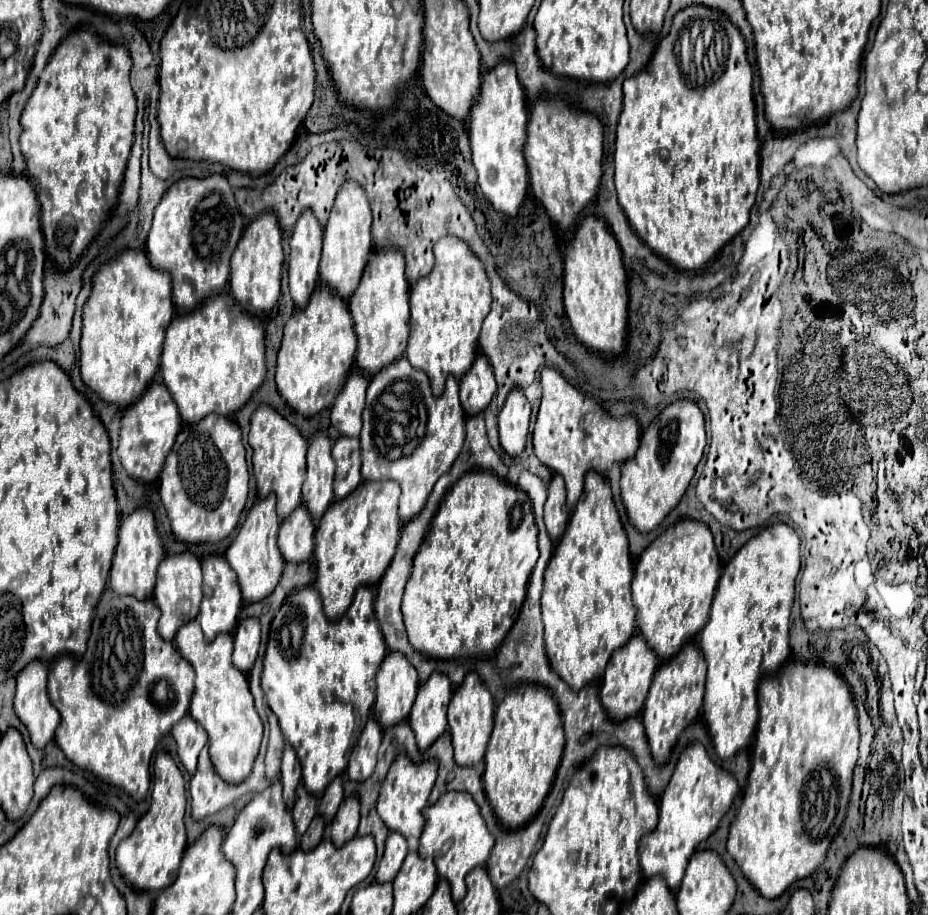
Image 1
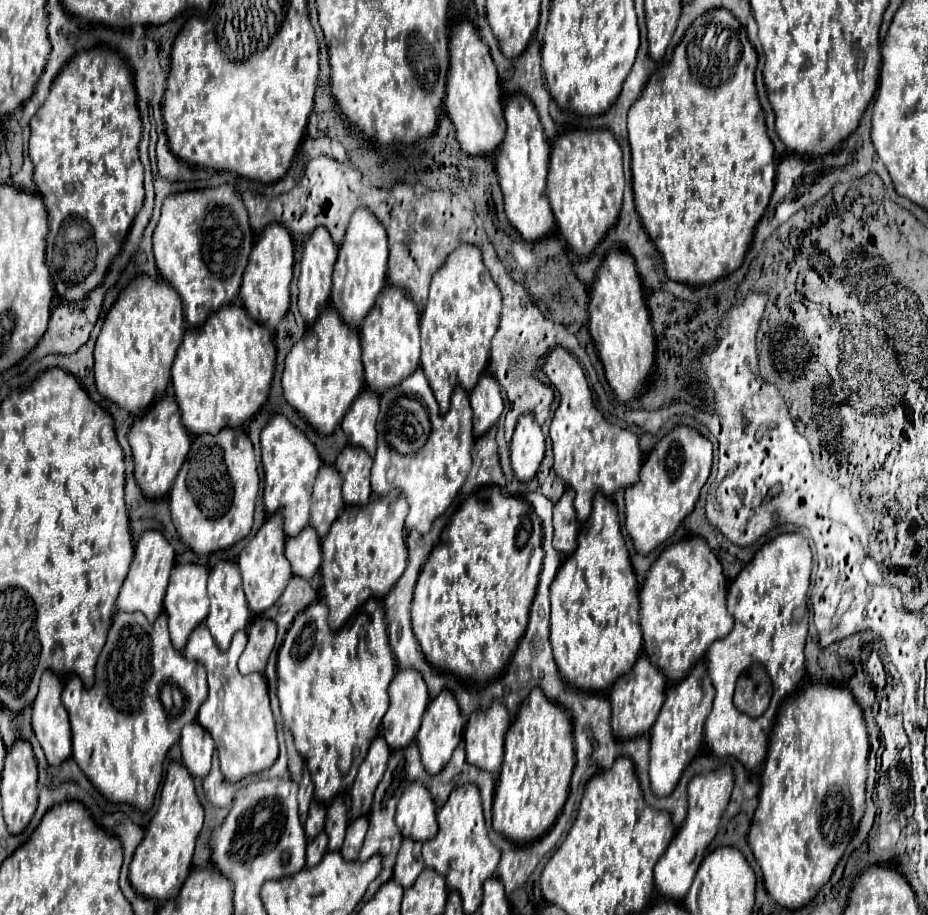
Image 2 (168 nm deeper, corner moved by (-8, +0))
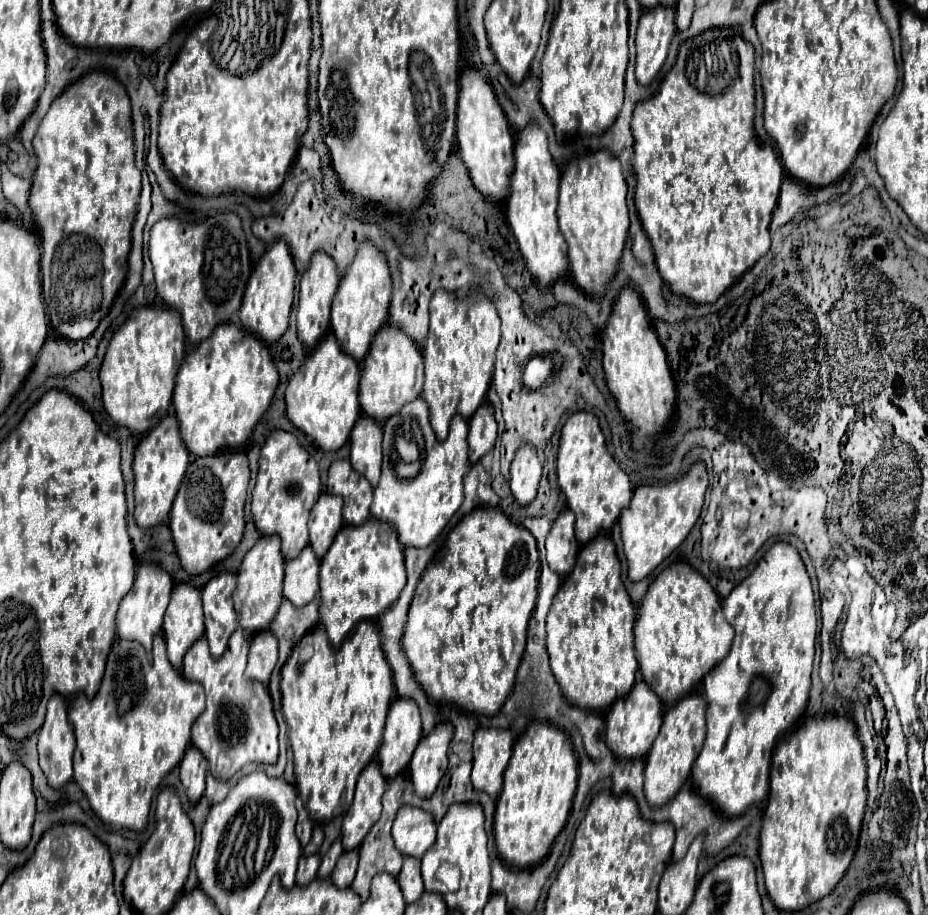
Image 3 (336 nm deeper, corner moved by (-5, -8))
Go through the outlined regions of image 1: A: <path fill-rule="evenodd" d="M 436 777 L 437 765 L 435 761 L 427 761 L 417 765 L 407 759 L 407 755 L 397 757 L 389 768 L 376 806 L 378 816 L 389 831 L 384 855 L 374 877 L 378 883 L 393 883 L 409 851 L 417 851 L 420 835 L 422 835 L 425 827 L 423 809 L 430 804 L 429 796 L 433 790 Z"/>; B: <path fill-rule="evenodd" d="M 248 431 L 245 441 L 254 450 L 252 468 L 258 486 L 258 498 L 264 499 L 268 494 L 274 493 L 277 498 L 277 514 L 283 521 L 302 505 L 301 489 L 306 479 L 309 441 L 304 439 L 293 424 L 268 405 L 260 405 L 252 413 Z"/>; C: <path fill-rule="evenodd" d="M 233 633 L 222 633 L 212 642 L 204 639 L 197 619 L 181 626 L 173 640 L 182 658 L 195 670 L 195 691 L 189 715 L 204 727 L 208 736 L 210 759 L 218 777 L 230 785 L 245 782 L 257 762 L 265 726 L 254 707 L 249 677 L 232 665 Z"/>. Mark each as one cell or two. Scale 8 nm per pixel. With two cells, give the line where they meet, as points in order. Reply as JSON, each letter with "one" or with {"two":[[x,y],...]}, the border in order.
{"A":{"two":[[389,831],[397,831],[407,842],[409,850]]},"B":"one","C":"one"}

